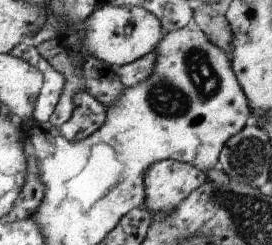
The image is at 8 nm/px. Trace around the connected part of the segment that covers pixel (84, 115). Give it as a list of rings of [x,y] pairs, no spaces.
[[[88,91],[73,96],[71,117],[59,128],[69,141],[78,142],[94,134],[103,124],[107,110]]]

